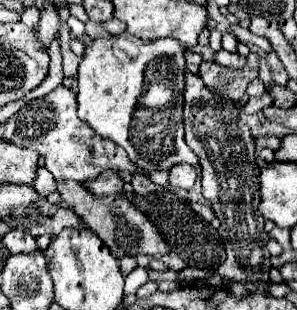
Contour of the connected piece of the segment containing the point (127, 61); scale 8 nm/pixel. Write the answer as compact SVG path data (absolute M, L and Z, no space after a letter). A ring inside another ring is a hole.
M128 33L104 37L92 41L84 57L80 61L77 70L77 115L86 121L100 137L112 139L116 145L120 145L130 161L140 167L144 173L162 169L170 171L174 165L180 163L192 163L198 165L196 155L190 151L190 147L184 141L184 125L182 125L182 91L184 91L184 45L176 39L156 39L156 41L144 41L138 37L132 37ZM152 63L166 63L164 67L170 71L170 83L174 85L172 101L164 105L162 109L142 109L138 107L138 99L144 95L146 87L146 71L152 67ZM144 129L164 129L164 143L156 143L156 139L146 137Z

